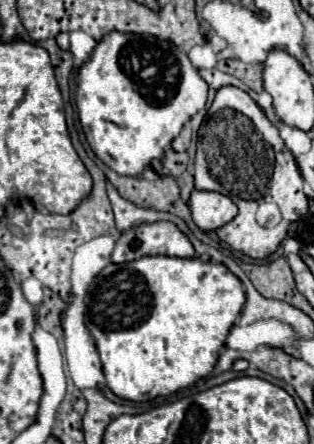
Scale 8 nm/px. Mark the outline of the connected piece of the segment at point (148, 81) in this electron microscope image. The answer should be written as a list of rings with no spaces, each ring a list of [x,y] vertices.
[[[107,33],[77,73],[75,105],[87,143],[109,169],[125,177],[141,177],[153,159],[163,161],[165,147],[205,101],[207,85],[189,57],[153,35]]]

